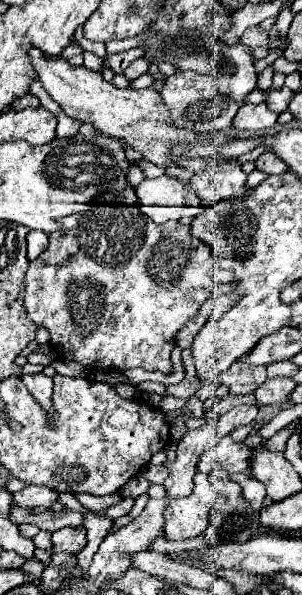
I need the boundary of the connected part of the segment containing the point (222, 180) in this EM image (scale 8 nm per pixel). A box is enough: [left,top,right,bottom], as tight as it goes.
[190,160,246,206]

